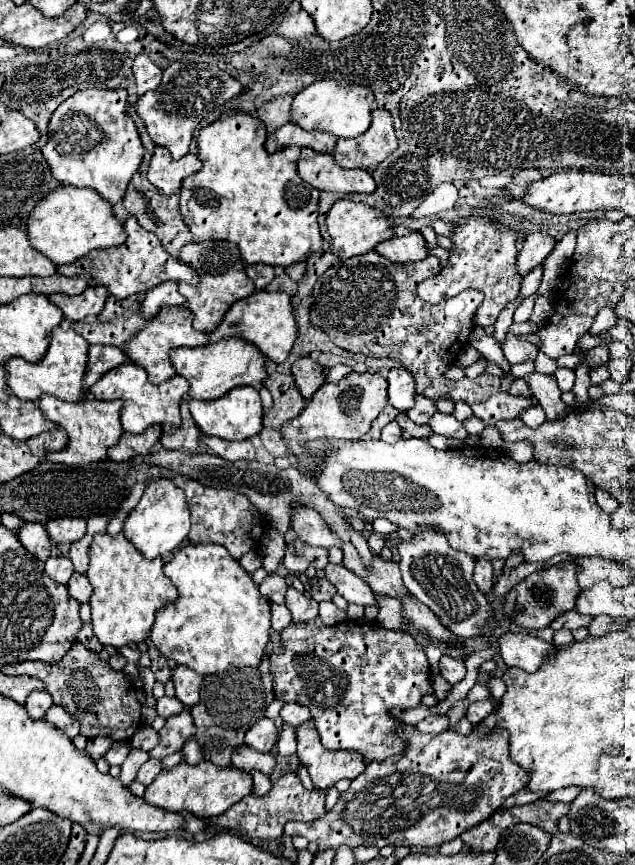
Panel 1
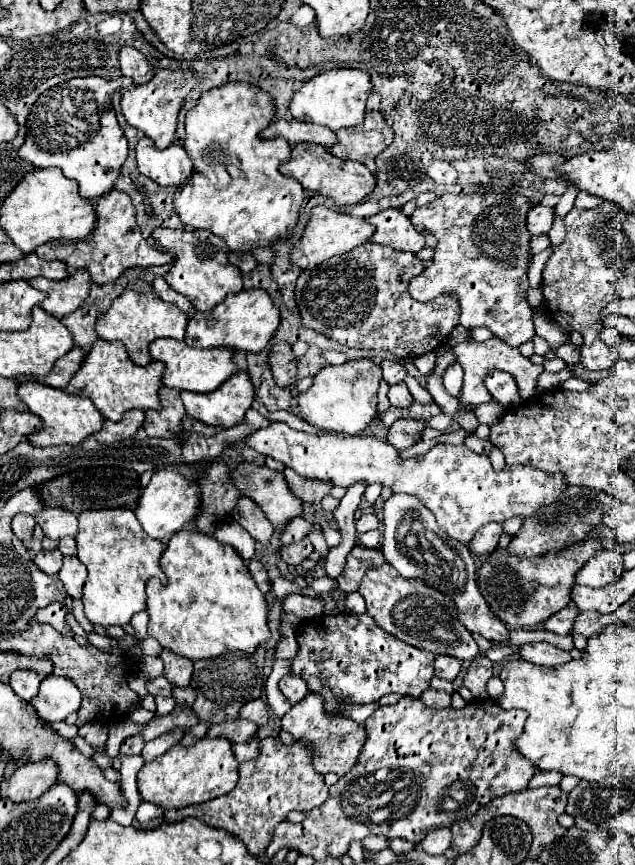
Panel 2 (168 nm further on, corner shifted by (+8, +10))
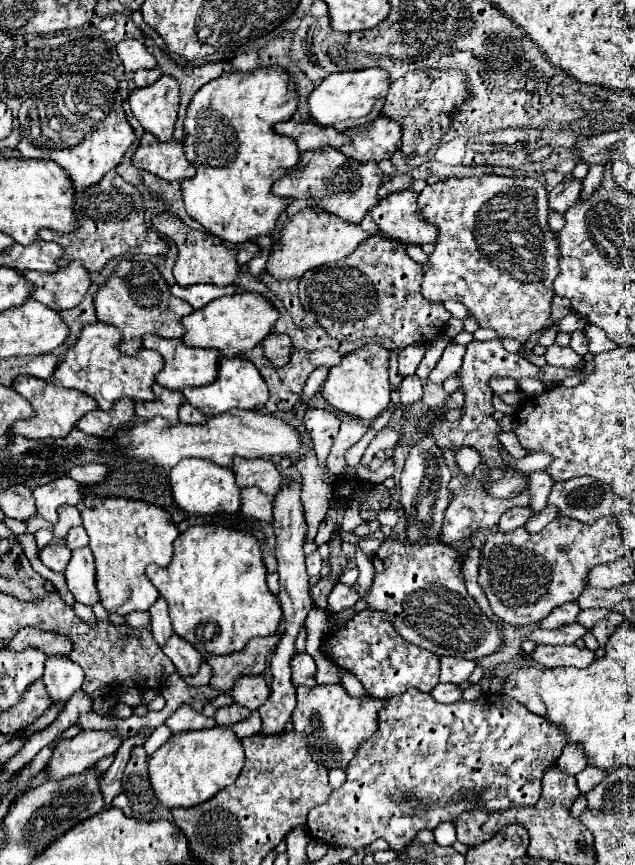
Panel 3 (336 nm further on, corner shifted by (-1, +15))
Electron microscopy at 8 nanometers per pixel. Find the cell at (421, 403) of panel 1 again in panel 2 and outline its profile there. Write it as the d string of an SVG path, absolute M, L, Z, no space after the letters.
M404 383L392 385L390 391L388 391L388 399L390 399L390 403L392 403L394 407L402 407L402 409L410 407L412 401L414 401L412 395L410 395L410 391L408 391L408 387L406 387Z

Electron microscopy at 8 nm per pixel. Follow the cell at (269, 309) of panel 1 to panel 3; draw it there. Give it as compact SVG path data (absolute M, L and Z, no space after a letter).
M237 292L233 296L217 298L209 302L205 308L195 310L193 314L185 316L183 342L197 348L215 348L223 352L225 356L237 356L261 344L265 336L271 334L277 318L279 318L279 310L271 302L267 302L261 294Z

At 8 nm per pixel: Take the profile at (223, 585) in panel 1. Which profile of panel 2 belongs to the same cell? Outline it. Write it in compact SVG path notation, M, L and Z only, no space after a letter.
M182 529L182 531L178 531L176 535L170 537L170 541L168 541L168 545L166 545L166 549L164 549L164 555L162 555L162 559L160 559L160 567L162 567L162 571L166 573L168 583L162 585L158 578L152 577L146 583L146 595L148 595L148 615L150 615L148 635L152 635L154 639L158 639L158 643L160 643L164 649L170 649L170 651L176 653L176 655L182 655L182 657L188 657L188 659L196 661L196 659L218 657L218 655L228 653L228 651L254 653L258 645L262 645L264 641L270 639L270 629L268 629L268 603L266 603L266 599L264 599L264 593L256 587L256 581L254 581L254 577L250 575L246 563L244 563L242 557L234 551L234 547L224 545L224 543L220 543L216 537L206 535L206 533L200 533L200 531L196 531L196 529Z

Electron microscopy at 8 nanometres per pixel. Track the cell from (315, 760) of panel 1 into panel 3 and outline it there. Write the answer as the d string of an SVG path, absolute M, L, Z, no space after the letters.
M339 684L315 686L315 688L297 688L297 706L293 710L293 726L299 732L309 734L313 740L315 760L321 760L325 768L347 768L355 752L377 732L377 714L383 708L383 700L377 698L353 698Z

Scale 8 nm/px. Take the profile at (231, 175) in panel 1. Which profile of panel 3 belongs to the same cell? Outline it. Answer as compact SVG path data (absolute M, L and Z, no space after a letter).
M257 68L253 72L229 72L217 80L207 82L193 96L187 118L185 118L185 154L187 160L197 166L197 174L191 180L181 182L183 202L187 214L197 220L209 234L231 242L247 242L257 236L271 236L277 224L277 218L289 206L287 198L273 196L271 186L287 170L297 166L301 152L297 142L287 136L273 132L273 124L285 122L295 114L297 108L297 90L289 74L283 68Z

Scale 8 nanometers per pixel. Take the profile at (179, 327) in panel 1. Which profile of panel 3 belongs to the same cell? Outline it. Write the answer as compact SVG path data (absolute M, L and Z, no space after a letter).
M123 260L117 266L115 274L107 280L107 284L97 292L95 312L99 322L111 324L121 330L123 334L121 350L129 356L135 356L139 350L143 350L143 336L147 332L163 338L183 338L185 328L181 324L181 318L191 314L193 306L187 304L185 300L175 298L169 292L167 282L151 262Z

